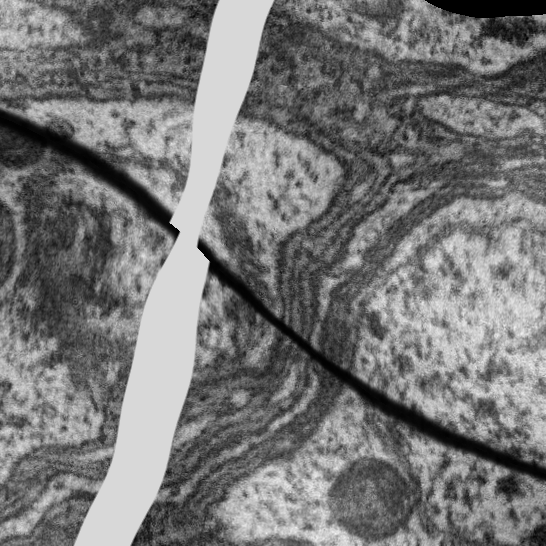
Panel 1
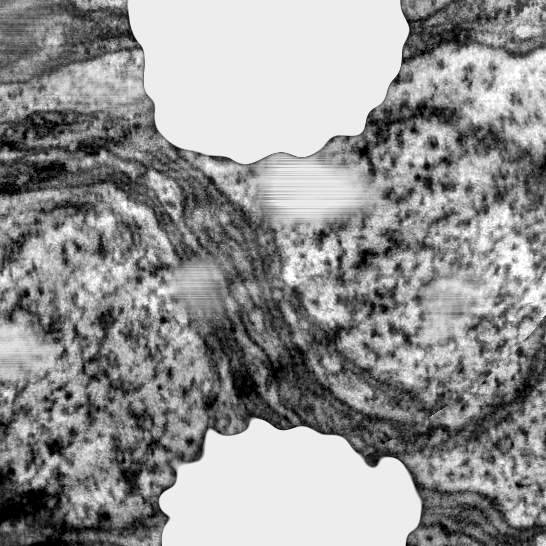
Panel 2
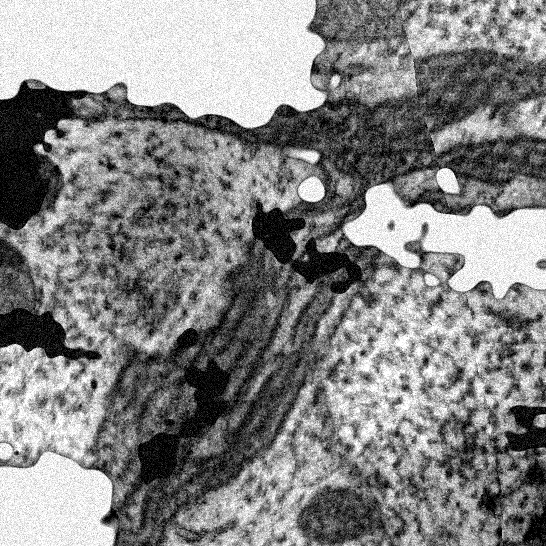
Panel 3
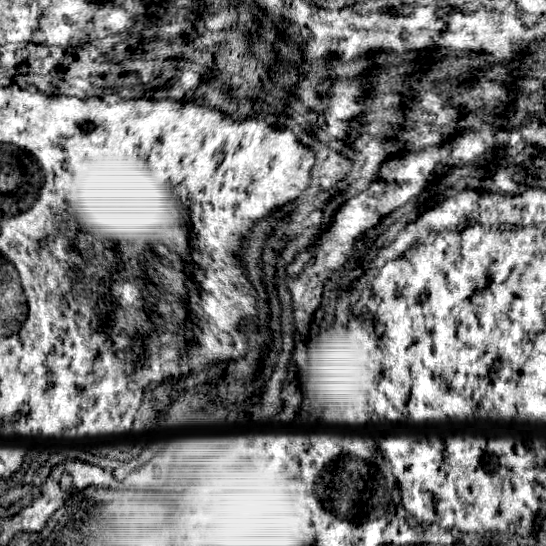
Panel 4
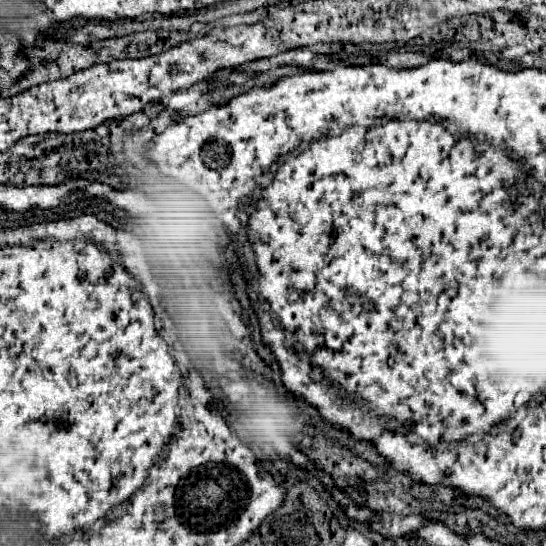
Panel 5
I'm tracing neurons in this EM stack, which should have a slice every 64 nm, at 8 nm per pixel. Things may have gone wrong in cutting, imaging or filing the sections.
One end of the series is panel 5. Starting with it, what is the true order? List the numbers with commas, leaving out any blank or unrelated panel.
5, 2, 1, 4, 3

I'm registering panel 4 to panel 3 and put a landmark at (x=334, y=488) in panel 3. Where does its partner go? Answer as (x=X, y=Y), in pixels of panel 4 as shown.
(x=349, y=463)

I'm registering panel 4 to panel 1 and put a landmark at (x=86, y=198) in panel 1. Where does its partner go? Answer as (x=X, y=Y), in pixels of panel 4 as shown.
(x=78, y=250)

